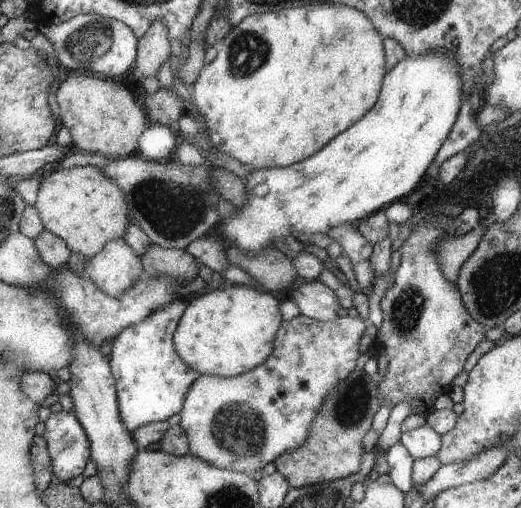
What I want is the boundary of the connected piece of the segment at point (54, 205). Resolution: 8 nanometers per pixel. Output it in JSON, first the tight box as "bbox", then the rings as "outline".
{"bbox":[34,165,130,271],"outline":[[[88,165],[40,175],[34,209],[44,223],[44,231],[34,239],[34,243],[42,261],[46,261],[52,271],[60,271],[70,255],[84,259],[94,257],[106,247],[106,243],[124,239],[130,225],[128,199],[122,187],[118,187],[102,169]]]}

